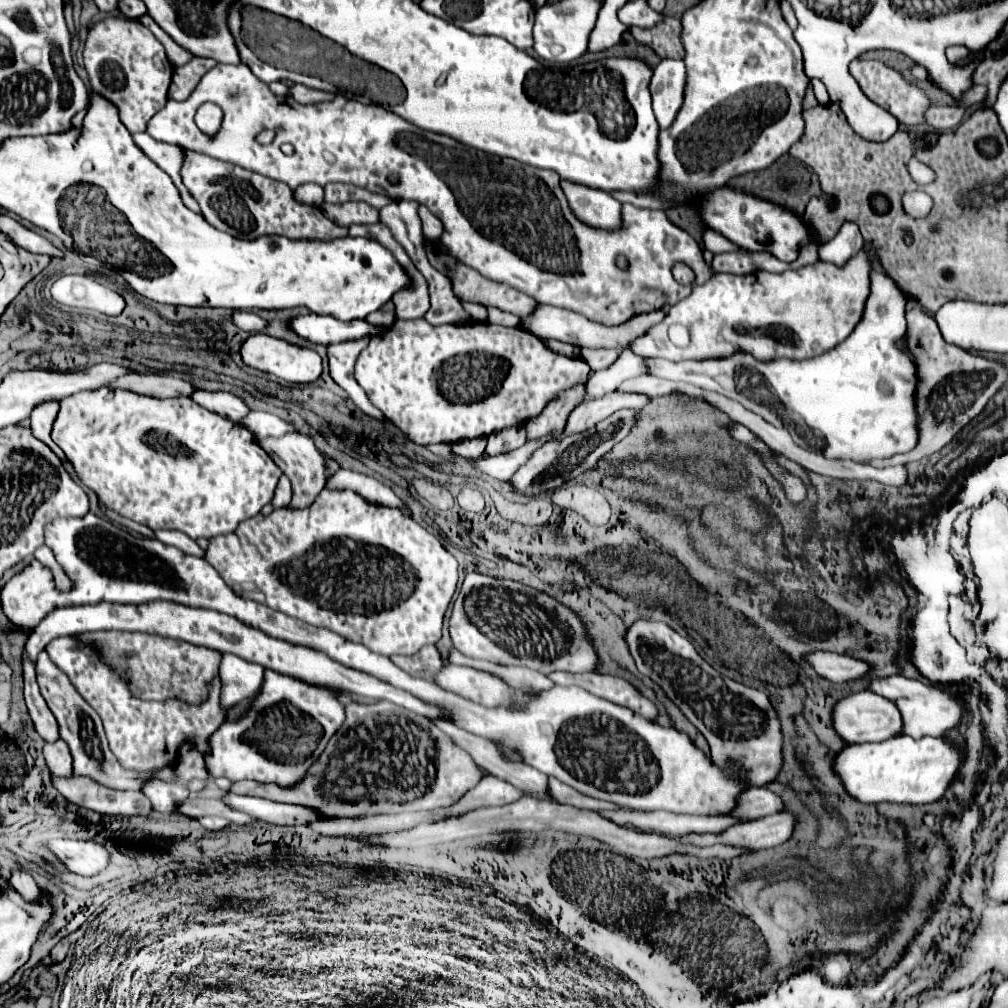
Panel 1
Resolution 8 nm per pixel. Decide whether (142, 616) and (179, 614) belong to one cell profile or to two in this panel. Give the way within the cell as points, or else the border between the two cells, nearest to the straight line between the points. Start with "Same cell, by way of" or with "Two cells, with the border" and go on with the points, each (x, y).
Same cell, by way of (160, 614)

